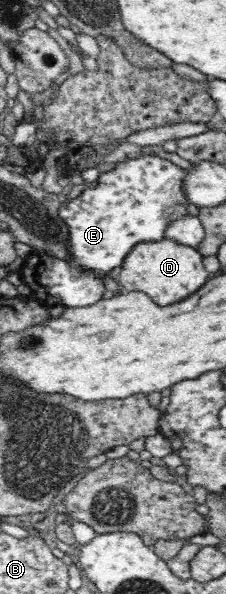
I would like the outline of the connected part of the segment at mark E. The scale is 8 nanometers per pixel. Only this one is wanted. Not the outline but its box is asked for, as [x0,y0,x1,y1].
[18,155,189,308]

